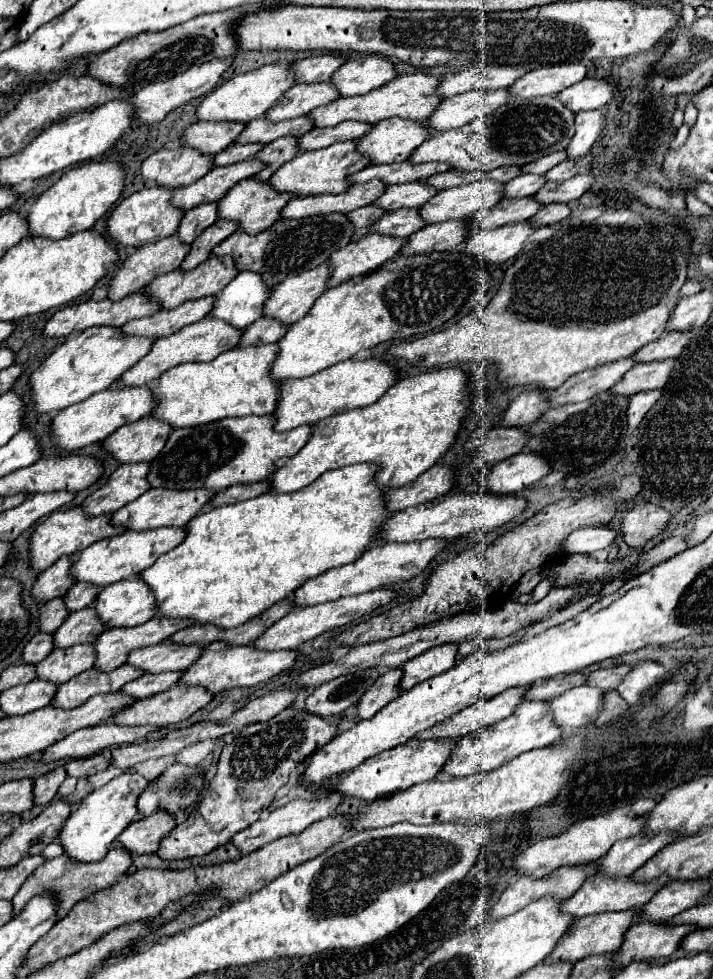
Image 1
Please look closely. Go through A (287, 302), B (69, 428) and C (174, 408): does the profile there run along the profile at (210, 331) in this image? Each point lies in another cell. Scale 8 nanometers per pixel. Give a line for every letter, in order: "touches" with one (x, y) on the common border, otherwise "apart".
A: apart
B: touches (132, 385)
C: touches (191, 361)

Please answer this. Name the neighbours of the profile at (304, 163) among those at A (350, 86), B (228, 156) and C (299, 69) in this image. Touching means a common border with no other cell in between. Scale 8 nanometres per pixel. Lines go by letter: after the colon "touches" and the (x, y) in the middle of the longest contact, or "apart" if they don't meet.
A: apart
B: apart
C: apart

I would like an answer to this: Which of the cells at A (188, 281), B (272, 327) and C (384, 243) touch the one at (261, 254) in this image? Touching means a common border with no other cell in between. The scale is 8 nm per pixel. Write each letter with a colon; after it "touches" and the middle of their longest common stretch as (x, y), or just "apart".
A: touches (233, 259)
B: apart
C: touches (339, 249)

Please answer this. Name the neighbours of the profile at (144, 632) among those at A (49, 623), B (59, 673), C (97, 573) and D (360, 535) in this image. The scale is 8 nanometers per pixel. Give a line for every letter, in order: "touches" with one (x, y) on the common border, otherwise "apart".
A: apart
B: touches (95, 654)
C: apart
D: touches (176, 617)

